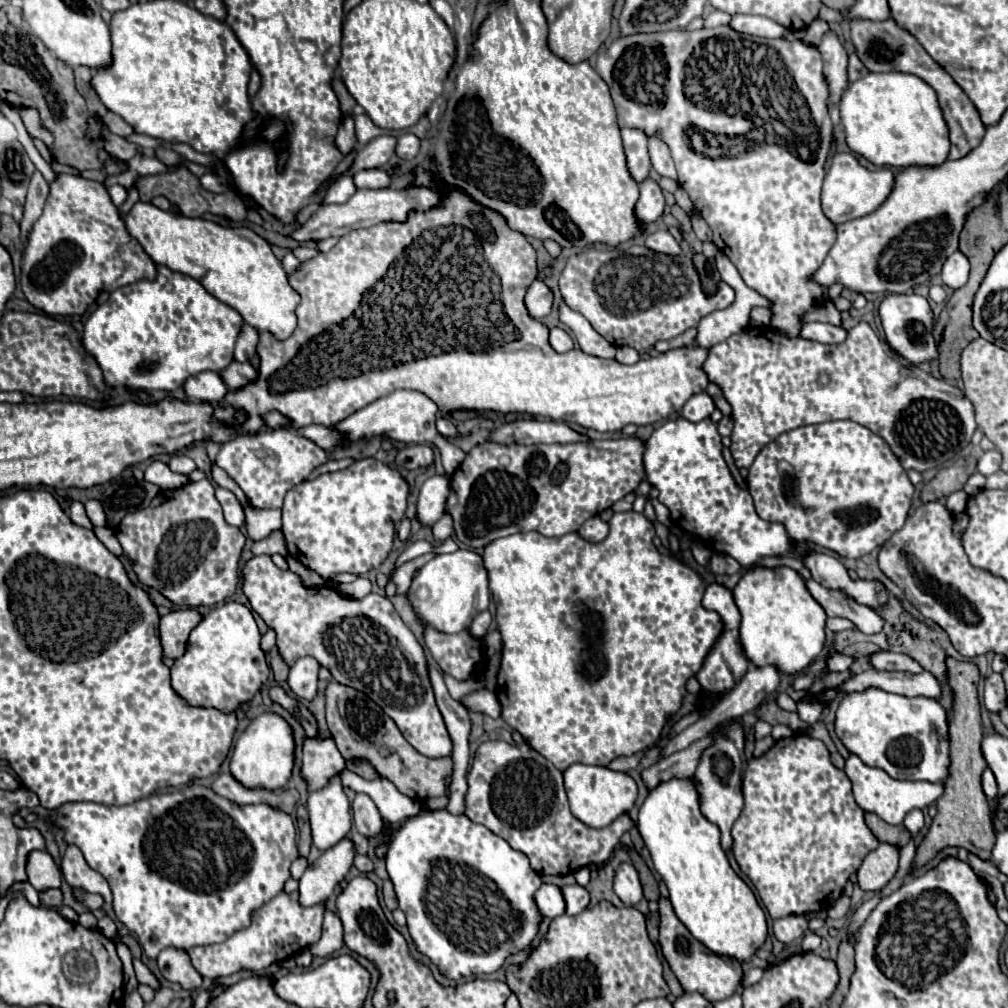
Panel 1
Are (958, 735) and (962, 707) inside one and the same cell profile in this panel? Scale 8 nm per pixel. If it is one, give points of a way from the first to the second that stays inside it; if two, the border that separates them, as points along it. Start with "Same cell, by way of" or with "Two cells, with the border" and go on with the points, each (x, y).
Same cell, by way of (960, 721)

